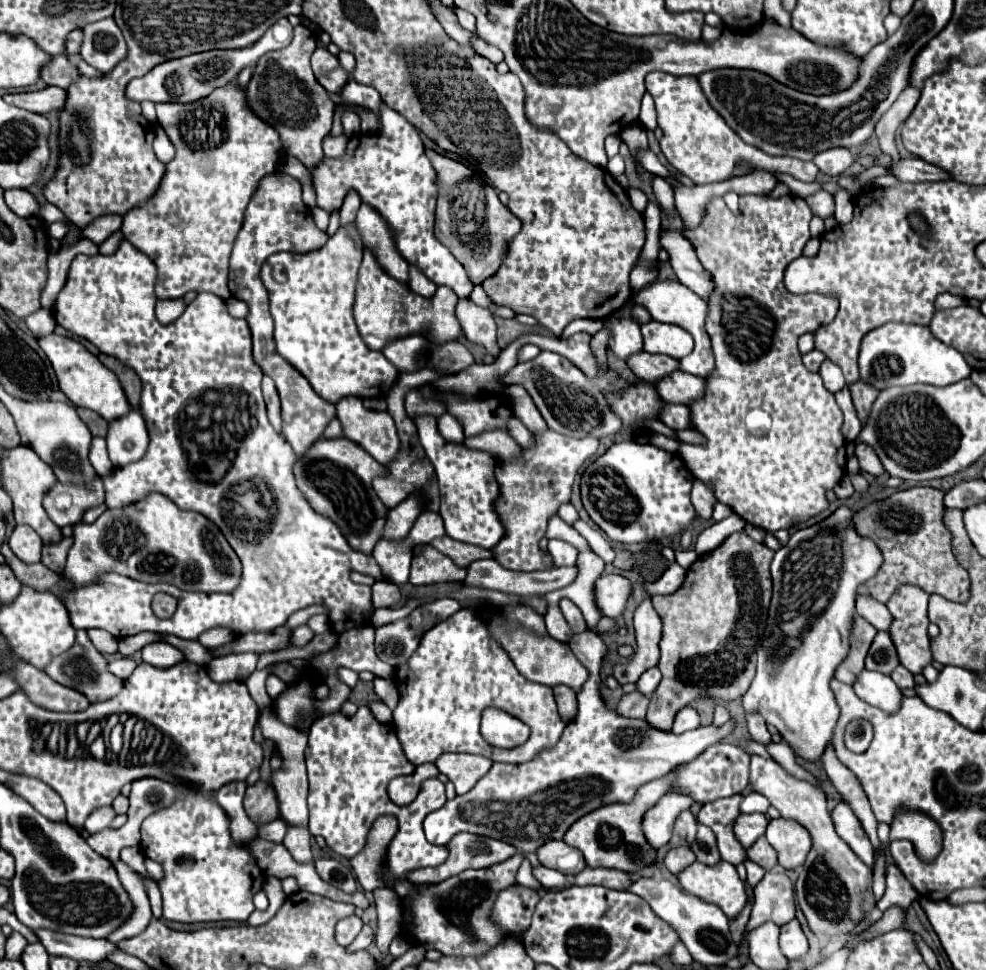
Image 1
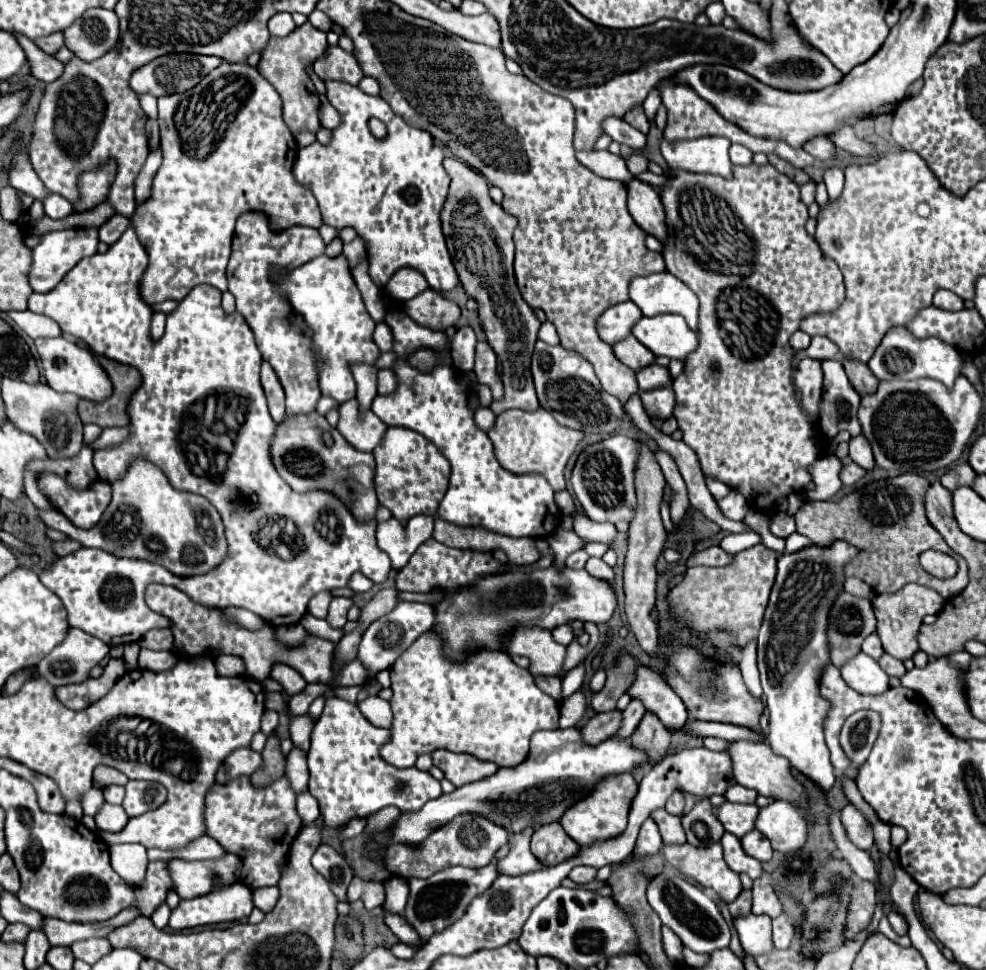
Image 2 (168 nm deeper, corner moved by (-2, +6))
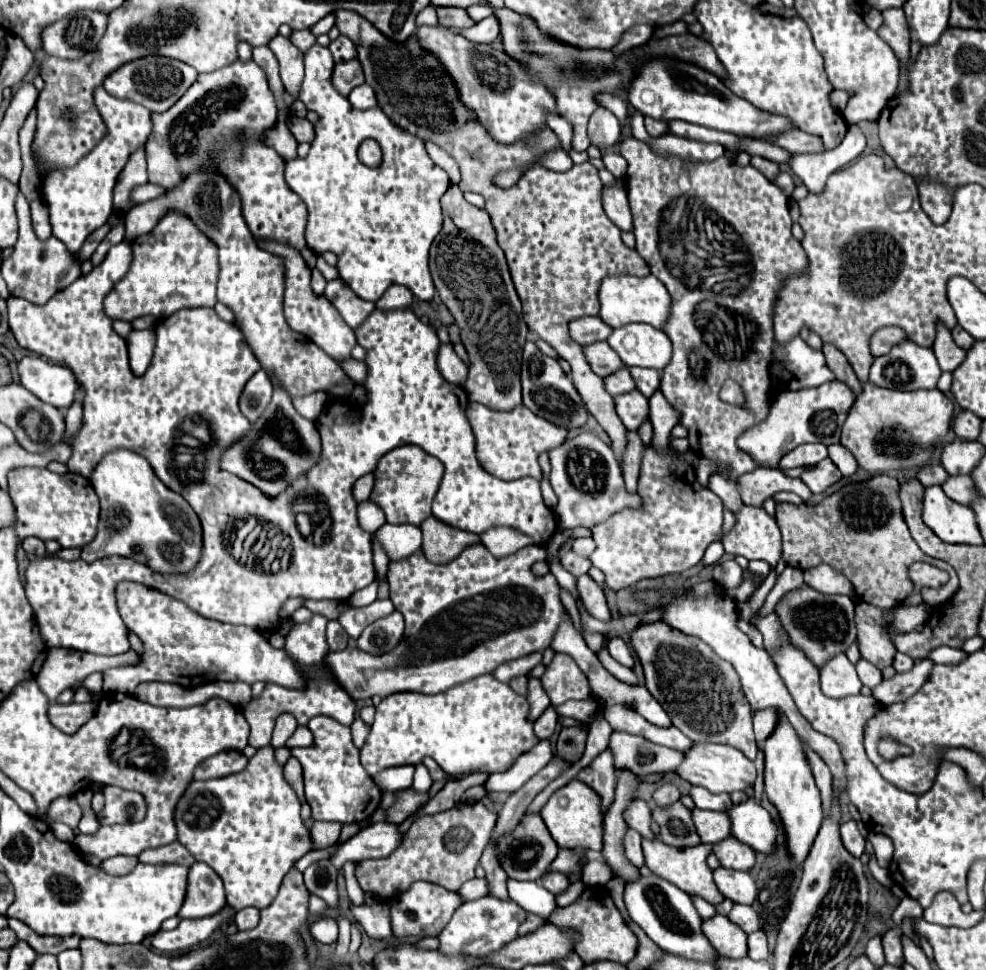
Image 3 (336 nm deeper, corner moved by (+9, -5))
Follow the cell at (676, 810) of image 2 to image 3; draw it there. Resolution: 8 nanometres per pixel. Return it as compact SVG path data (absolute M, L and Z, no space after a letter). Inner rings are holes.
M669 783L661 785L661 787L653 793L653 801L655 801L659 807L667 807L667 805L675 803L679 797L681 797L681 795L679 795L679 789L677 789L675 785L669 785Z

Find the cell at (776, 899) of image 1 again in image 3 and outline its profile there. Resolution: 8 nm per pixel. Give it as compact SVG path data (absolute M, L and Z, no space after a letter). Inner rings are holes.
M733 905L731 913L727 915L727 919L735 925L739 925L745 933L753 933L759 929L759 915L753 907L749 905Z

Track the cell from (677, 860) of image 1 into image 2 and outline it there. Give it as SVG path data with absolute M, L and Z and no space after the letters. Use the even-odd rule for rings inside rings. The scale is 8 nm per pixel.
M658 808L656 812L652 812L652 818L656 820L656 824L660 828L664 844L686 844L686 836L684 836L680 818L668 814L664 808Z

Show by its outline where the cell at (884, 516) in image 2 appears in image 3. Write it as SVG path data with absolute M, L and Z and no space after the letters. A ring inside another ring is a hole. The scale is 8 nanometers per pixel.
M873 475L861 483L849 483L837 493L815 505L777 503L775 519L783 535L783 561L797 569L809 569L827 563L841 571L855 587L855 595L877 607L897 607L913 591L907 569L913 561L931 563L949 573L949 581L937 589L923 587L921 595L927 605L937 607L953 597L959 587L955 569L939 559L925 555L913 541L901 513L897 495L899 481L887 475ZM909 557L909 559L907 559Z

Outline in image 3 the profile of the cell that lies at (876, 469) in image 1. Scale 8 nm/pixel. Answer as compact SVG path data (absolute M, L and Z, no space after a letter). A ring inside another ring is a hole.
M829 445L829 459L837 465L837 469L847 477L853 475L857 471L857 461L853 457L853 453L849 449L845 449L843 445Z

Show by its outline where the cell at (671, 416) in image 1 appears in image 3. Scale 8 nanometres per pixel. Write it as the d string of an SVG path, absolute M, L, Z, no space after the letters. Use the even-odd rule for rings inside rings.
M637 389L629 391L627 395L617 395L613 401L619 419L629 431L637 431L639 425L649 417L649 401Z

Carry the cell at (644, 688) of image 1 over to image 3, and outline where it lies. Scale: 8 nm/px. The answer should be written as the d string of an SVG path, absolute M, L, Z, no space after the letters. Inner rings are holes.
M607 749L589 767L581 769L577 775L579 781L583 781L589 787L595 787L595 793L599 793L603 815L605 815L605 811L609 811L609 803L613 803L613 791L617 785L617 771L611 761L613 759Z

